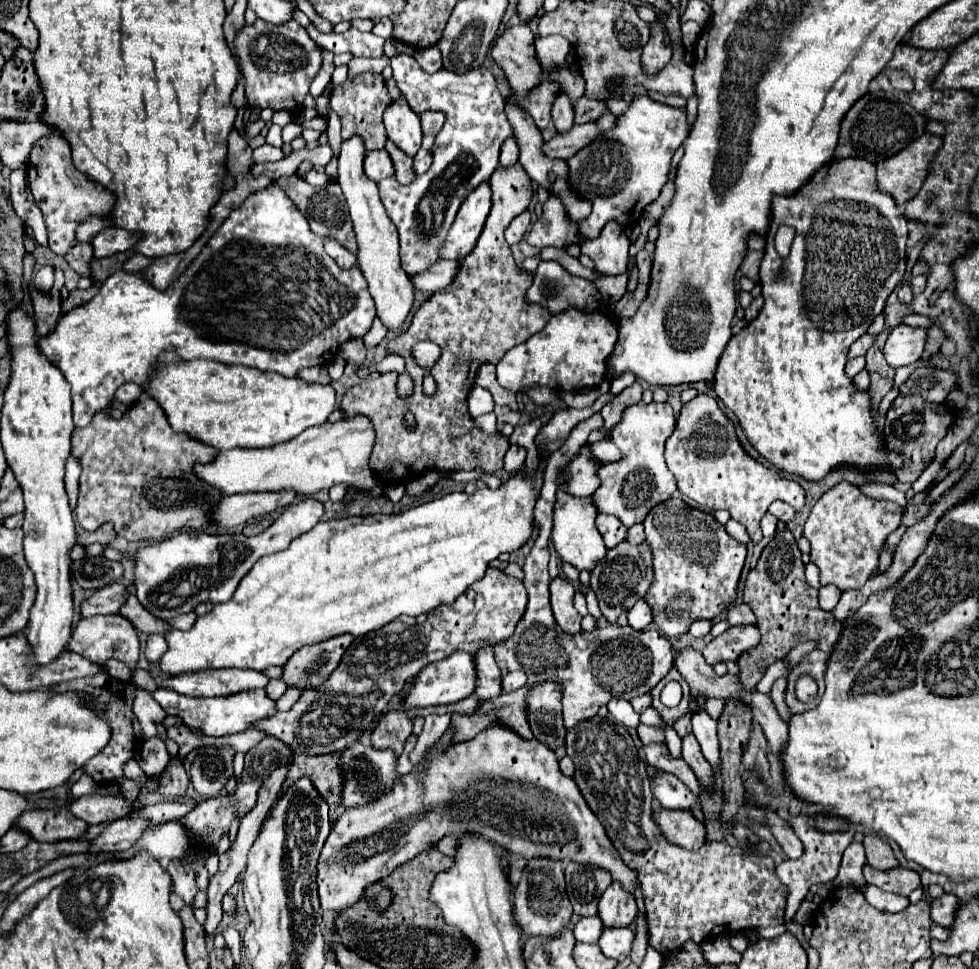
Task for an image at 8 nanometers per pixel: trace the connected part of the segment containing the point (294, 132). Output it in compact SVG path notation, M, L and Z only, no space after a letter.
M294 122L289 123L282 129L282 140L285 143L291 143L302 133L302 127Z

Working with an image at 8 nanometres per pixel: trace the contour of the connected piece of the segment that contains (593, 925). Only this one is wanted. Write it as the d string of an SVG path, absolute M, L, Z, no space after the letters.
M592 916L592 918L582 918L576 926L574 926L574 936L578 942L588 942L588 944L594 944L598 942L598 938L602 936L602 920L598 916Z

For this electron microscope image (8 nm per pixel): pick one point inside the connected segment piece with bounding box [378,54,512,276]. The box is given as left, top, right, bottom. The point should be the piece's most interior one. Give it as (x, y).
(466, 151)

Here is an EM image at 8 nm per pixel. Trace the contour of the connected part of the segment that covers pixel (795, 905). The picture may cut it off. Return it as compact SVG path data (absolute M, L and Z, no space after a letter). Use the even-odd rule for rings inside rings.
M798 816L792 820L792 828L796 832L796 836L802 840L804 844L804 856L798 860L788 860L788 868L782 868L782 864L776 866L776 874L780 878L780 882L784 886L788 886L788 896L786 896L786 924L792 924L796 910L800 908L800 902L804 900L804 896L808 894L810 886L814 884L832 882L838 874L838 866L840 866L840 858L844 854L844 850L850 846L852 838L850 832L836 832L836 834L822 834L818 830L814 830L814 824L810 820L806 820L804 816Z

